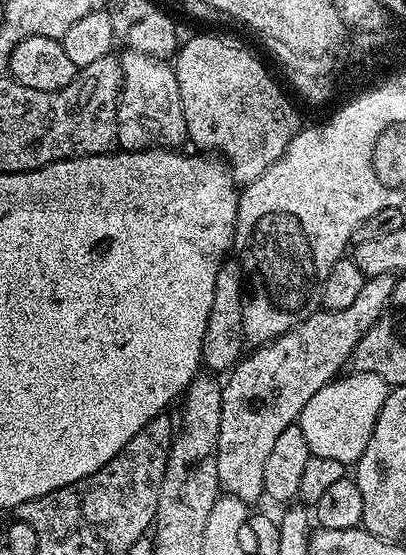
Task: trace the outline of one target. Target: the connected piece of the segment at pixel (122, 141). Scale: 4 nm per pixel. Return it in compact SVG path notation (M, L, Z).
M129 50L123 53L120 56L122 93L118 99L117 147L124 152L142 152L146 148L181 149L188 137L184 106L180 106L180 86L173 67L166 60L148 54Z

